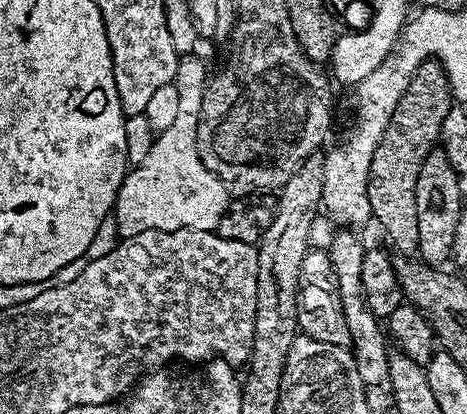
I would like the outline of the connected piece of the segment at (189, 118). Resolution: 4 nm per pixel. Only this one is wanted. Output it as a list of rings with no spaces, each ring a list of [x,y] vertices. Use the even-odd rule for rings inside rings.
[[[185,55],[178,63],[177,74],[173,83],[179,93],[179,105],[176,117],[172,120],[171,127],[159,131],[155,137],[148,157],[142,166],[133,167],[126,175],[125,180],[118,190],[117,200],[112,211],[119,235],[122,238],[131,238],[142,231],[160,230],[198,230],[215,231],[226,212],[232,195],[225,184],[210,172],[200,160],[198,148],[198,128],[200,112],[203,110],[204,92],[208,85],[206,66],[199,55]]]

